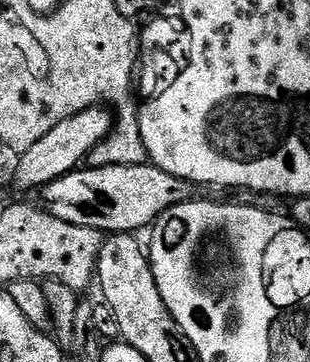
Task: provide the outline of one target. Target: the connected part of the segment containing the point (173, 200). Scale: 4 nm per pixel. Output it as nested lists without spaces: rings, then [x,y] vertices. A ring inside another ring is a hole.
[[[107,162],[105,166],[81,168],[71,171],[65,177],[59,178],[49,185],[42,187],[42,202],[44,207],[58,219],[67,223],[77,224],[79,227],[93,228],[104,234],[116,233],[138,233],[139,229],[147,227],[159,216],[160,218],[175,206],[185,202],[194,202],[201,199],[205,202],[227,203],[234,201],[236,205],[243,207],[257,208],[261,211],[278,213],[282,207],[282,197],[273,193],[258,193],[253,189],[241,189],[238,192],[234,186],[225,184],[200,185],[197,182],[185,180],[183,177],[175,177],[171,173],[165,172],[159,166],[154,166],[150,162],[142,163],[112,163]]]

